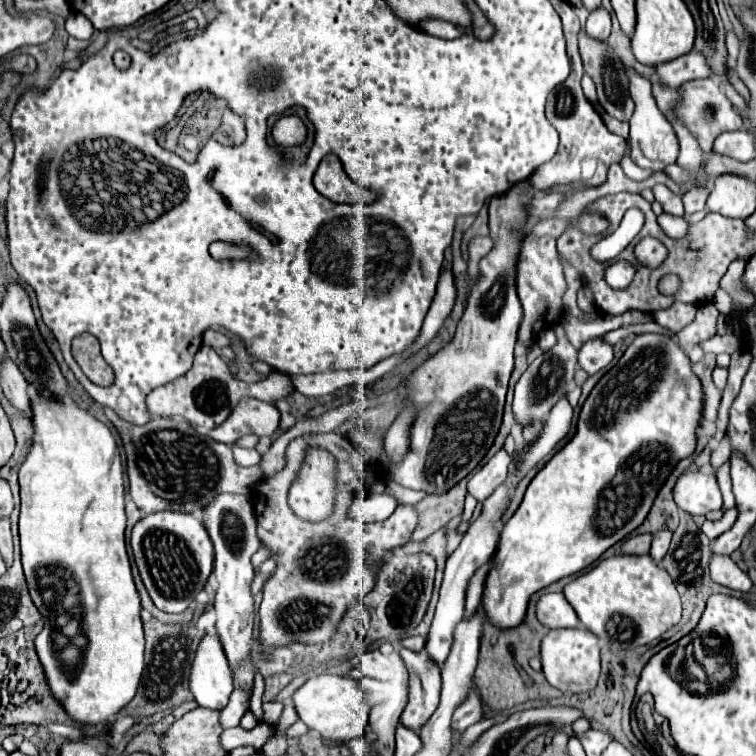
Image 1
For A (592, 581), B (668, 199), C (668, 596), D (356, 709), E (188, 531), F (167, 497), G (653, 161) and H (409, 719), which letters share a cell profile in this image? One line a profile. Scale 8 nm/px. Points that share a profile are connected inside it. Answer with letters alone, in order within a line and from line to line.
A C
B
D
E
F
G
H

